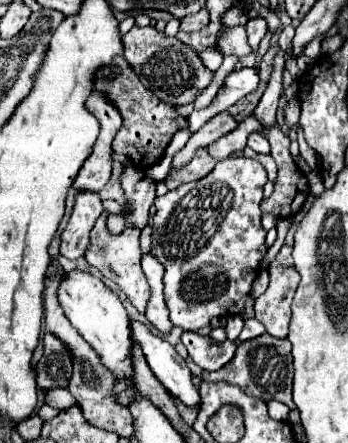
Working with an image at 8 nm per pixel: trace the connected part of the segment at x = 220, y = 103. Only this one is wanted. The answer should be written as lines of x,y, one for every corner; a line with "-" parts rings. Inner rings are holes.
242,68
242,70
236,70
236,72
228,74
226,80
224,80
224,86
218,90
218,96
212,100
212,104
204,110
194,110
188,116
190,130
192,132
200,130
200,126
206,124
210,118
228,110
230,106
234,106
246,94
254,92
258,88
258,82
260,82
258,72
254,68

